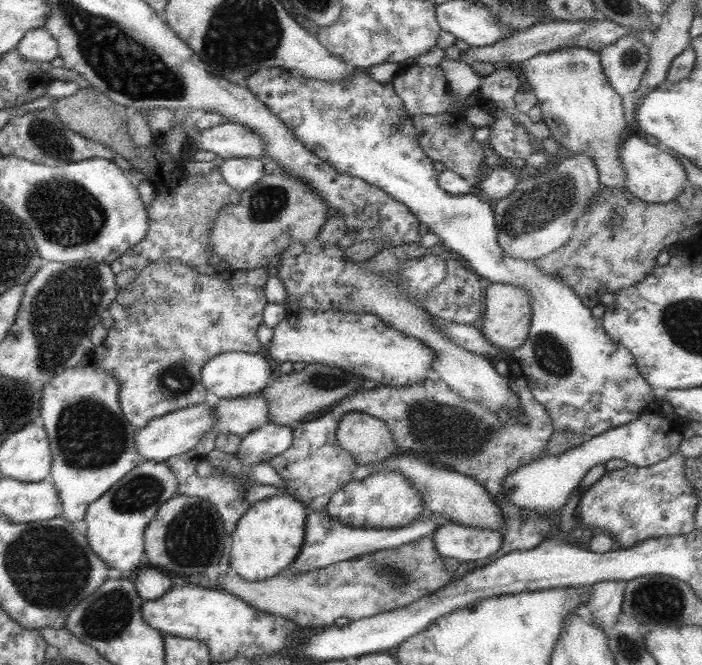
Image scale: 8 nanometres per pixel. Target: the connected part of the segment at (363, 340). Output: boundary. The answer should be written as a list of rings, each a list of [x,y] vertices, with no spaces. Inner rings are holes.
[[[302,310],[288,313],[273,329],[266,354],[276,362],[338,367],[346,373],[374,380],[383,385],[404,387],[421,383],[431,376],[434,352],[420,340],[389,328],[373,314],[344,314],[336,310]]]

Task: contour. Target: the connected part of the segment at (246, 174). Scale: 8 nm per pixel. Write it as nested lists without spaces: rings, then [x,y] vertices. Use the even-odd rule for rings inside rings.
[[[231,158],[218,167],[228,187],[244,193],[265,175],[264,165],[260,158]]]

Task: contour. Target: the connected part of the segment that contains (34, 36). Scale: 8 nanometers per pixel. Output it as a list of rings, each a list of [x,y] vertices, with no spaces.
[[[44,27],[26,32],[17,44],[17,52],[33,64],[50,63],[59,56],[56,39]]]

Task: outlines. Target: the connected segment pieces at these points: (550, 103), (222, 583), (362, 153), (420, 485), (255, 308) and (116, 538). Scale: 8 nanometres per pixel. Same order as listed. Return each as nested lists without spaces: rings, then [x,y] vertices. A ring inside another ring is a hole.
[[[569,47],[540,53],[525,62],[511,65],[528,83],[554,140],[574,154],[586,154],[596,164],[602,187],[626,191],[620,148],[627,138],[623,100],[608,83],[599,53]]]
[[[430,536],[300,575],[294,575],[290,568],[262,581],[244,580],[230,570],[224,577],[215,577],[214,572],[209,574],[212,573],[214,579],[211,588],[240,598],[258,612],[282,616],[302,627],[329,627],[342,616],[350,621],[360,620],[405,608],[432,595],[452,580],[459,564],[455,559],[440,557]]]
[[[264,68],[246,78],[246,89],[260,102],[268,106],[268,111],[283,123],[300,142],[310,149],[314,156],[330,164],[340,174],[364,180],[377,186],[394,200],[406,205],[418,219],[422,230],[434,233],[441,245],[458,254],[464,264],[474,274],[478,274],[485,284],[512,284],[524,288],[530,296],[532,320],[528,339],[516,350],[508,352],[506,362],[510,370],[520,372],[520,383],[530,389],[534,400],[539,402],[550,415],[554,431],[580,433],[589,438],[598,436],[613,428],[628,424],[645,413],[659,412],[661,395],[642,378],[633,354],[620,343],[613,341],[604,332],[601,321],[596,320],[590,308],[572,290],[562,283],[562,279],[544,273],[536,261],[513,259],[506,255],[498,244],[498,228],[492,202],[480,196],[451,196],[439,188],[438,173],[434,161],[420,147],[413,118],[404,111],[404,104],[393,90],[392,84],[379,84],[371,80],[366,70],[355,71],[349,83],[326,83],[298,76],[297,73],[280,68]]]
[[[397,454],[388,459],[393,459],[390,471],[402,473],[416,487],[416,491],[424,503],[424,510],[421,514],[423,518],[432,516],[438,520],[440,525],[452,522],[464,524],[469,528],[504,532],[506,521],[504,521],[500,507],[493,496],[476,479],[464,476],[464,473],[432,466],[428,462],[412,458],[412,456],[398,456]]]
[[[162,259],[145,266],[126,288],[119,289],[107,308],[114,326],[108,329],[105,341],[100,349],[93,351],[91,359],[118,379],[121,411],[137,431],[160,415],[212,401],[201,378],[202,367],[210,359],[223,352],[259,352],[262,345],[256,332],[263,324],[264,307],[268,303],[264,296],[268,279],[268,270],[264,267],[210,276],[182,264],[180,260]]]
[[[144,461],[132,468],[126,476],[123,476],[116,484],[113,484],[100,498],[88,505],[85,522],[86,534],[89,548],[102,560],[109,569],[119,570],[122,574],[134,570],[134,573],[142,567],[140,557],[145,554],[144,549],[144,532],[152,517],[156,515],[158,507],[164,502],[172,499],[178,492],[178,479],[174,471],[168,466],[166,461],[154,462]]]

